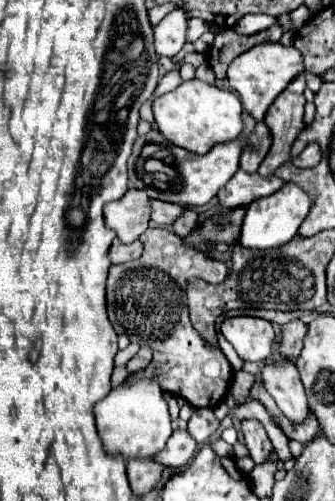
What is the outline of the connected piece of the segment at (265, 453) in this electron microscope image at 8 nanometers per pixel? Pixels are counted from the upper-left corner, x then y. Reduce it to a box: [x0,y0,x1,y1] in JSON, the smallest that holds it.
[241,421,273,465]

